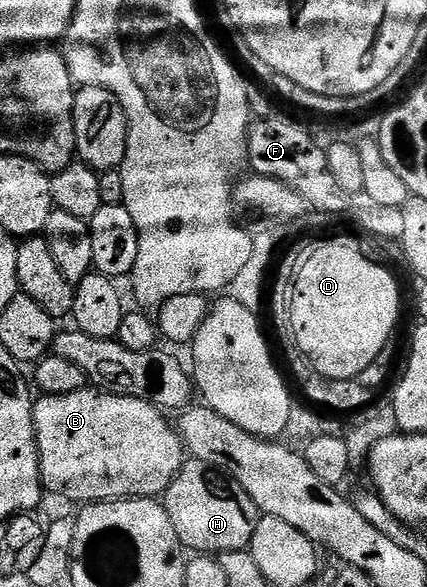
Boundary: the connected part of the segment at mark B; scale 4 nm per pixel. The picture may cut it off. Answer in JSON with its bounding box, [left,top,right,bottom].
[31,388,185,504]

